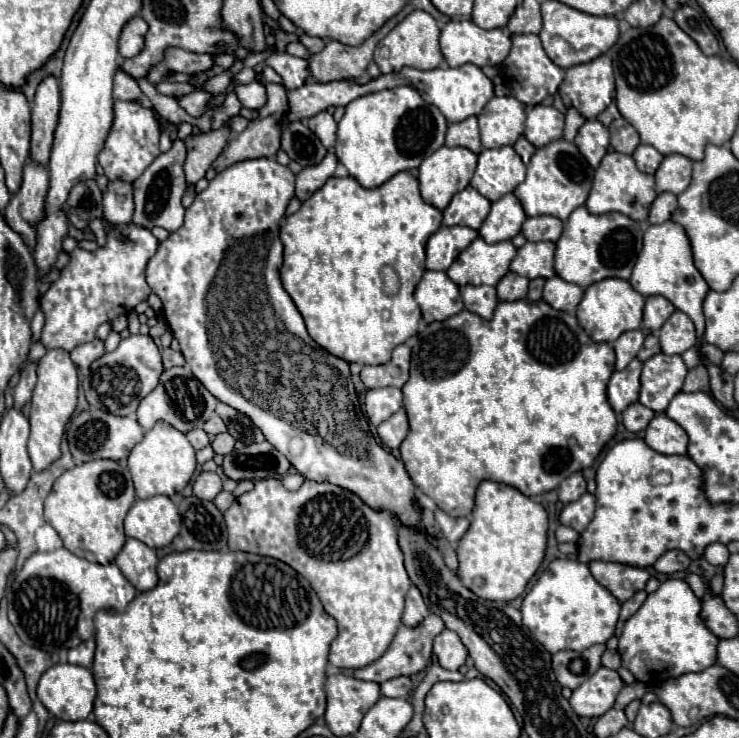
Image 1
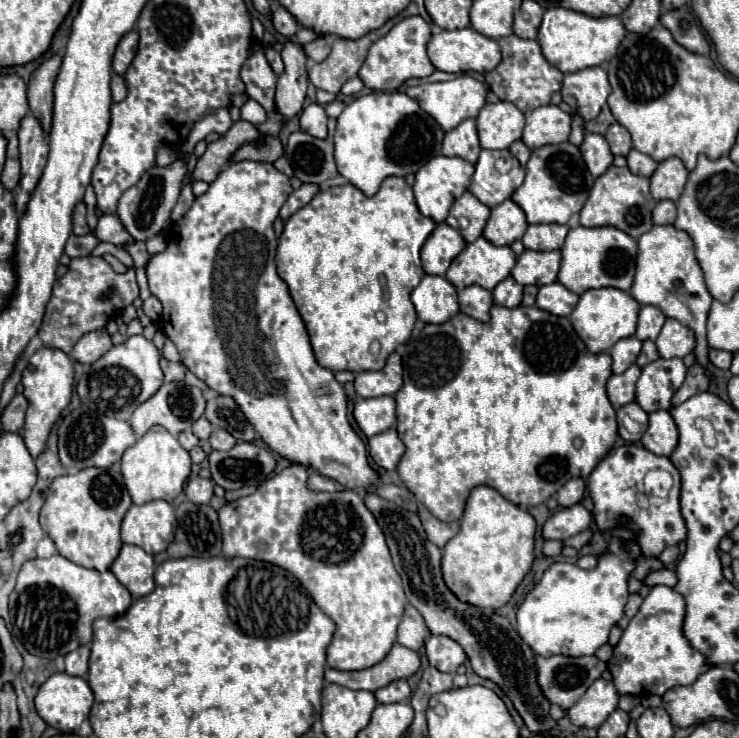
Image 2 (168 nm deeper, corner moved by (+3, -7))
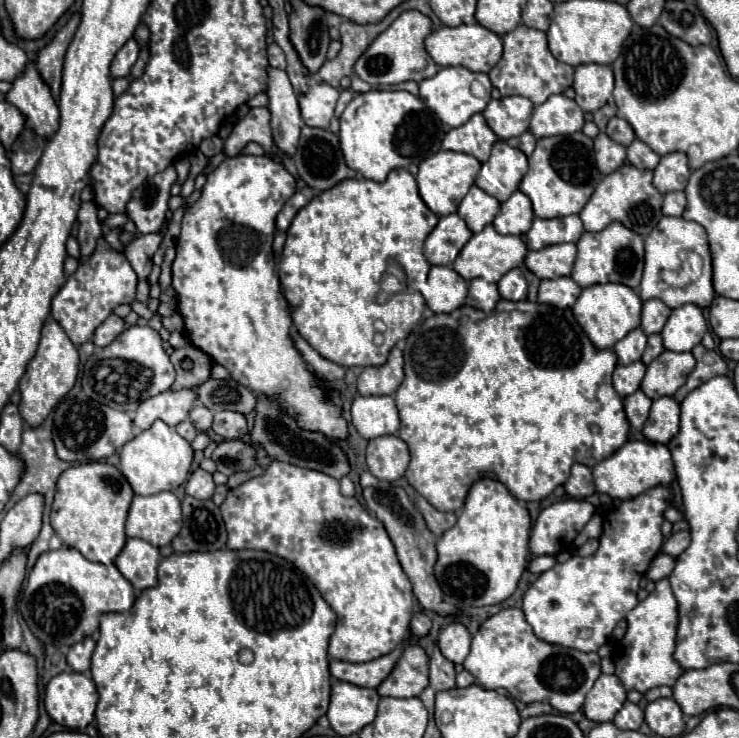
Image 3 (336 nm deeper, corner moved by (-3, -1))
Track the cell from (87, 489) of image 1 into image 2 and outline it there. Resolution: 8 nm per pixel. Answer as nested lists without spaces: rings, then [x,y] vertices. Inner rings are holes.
[[[89,467],[81,469],[75,475],[57,477],[51,483],[45,505],[41,507],[39,523],[45,529],[45,533],[53,539],[57,551],[63,557],[81,567],[97,569],[103,573],[111,567],[123,545],[119,537],[119,527],[129,507],[131,497],[125,489],[121,471],[117,467]]]

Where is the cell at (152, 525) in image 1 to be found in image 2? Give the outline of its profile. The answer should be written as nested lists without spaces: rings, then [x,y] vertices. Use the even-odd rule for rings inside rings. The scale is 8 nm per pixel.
[[[151,501],[149,505],[131,505],[121,523],[121,541],[147,551],[161,553],[173,541],[175,511],[167,501]]]

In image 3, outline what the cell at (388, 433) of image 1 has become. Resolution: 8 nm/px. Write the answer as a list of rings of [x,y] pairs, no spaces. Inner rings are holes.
[[[377,437],[367,445],[367,467],[379,481],[397,481],[409,465],[407,445],[395,437]]]

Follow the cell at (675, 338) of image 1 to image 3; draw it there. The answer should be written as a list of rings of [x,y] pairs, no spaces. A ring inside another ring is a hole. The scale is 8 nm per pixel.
[[[687,303],[671,311],[671,317],[661,331],[661,339],[669,351],[691,351],[701,343],[705,331],[707,321],[703,311],[697,305]]]

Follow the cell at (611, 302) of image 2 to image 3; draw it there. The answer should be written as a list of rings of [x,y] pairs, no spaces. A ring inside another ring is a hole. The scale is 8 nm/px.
[[[621,283],[591,285],[591,287],[581,291],[577,303],[573,305],[573,315],[595,347],[613,349],[619,339],[623,339],[629,331],[639,327],[641,299],[631,287],[621,285]]]

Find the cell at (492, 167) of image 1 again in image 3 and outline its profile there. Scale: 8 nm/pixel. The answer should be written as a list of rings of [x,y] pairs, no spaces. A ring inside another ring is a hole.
[[[505,141],[493,145],[489,161],[481,165],[475,185],[485,193],[497,197],[501,203],[519,189],[523,175],[527,173],[527,157],[523,151],[509,147]]]

